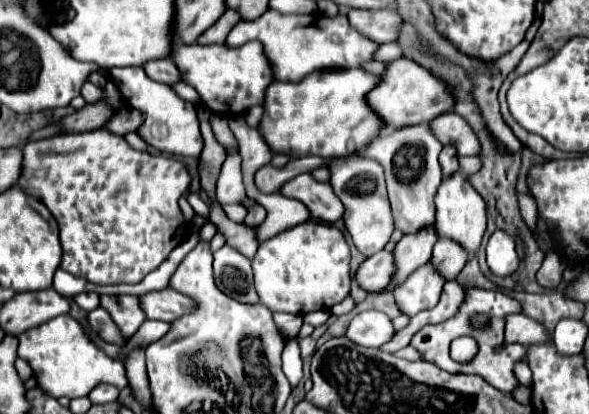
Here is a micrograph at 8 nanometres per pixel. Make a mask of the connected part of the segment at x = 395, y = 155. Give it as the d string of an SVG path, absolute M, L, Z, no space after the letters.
M407 126L399 128L387 134L381 134L373 138L363 152L357 152L363 158L373 158L385 168L387 178L387 194L393 210L393 224L395 230L401 230L403 234L419 232L421 228L429 228L435 222L435 192L441 184L441 168L437 162L437 156L441 152L441 144L433 140L433 134L427 126Z

